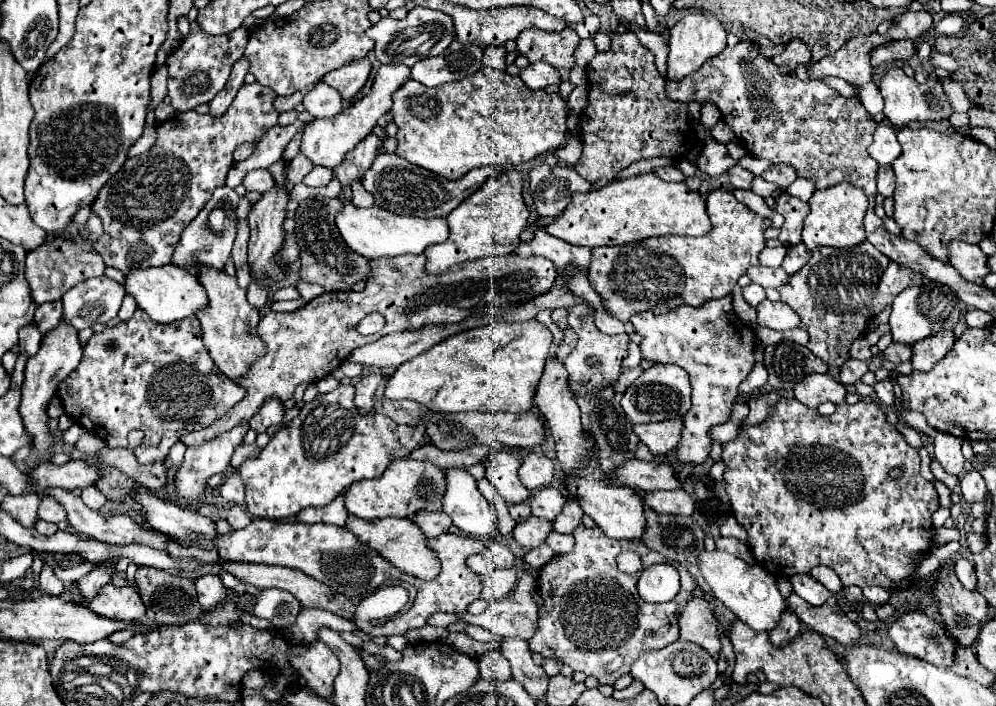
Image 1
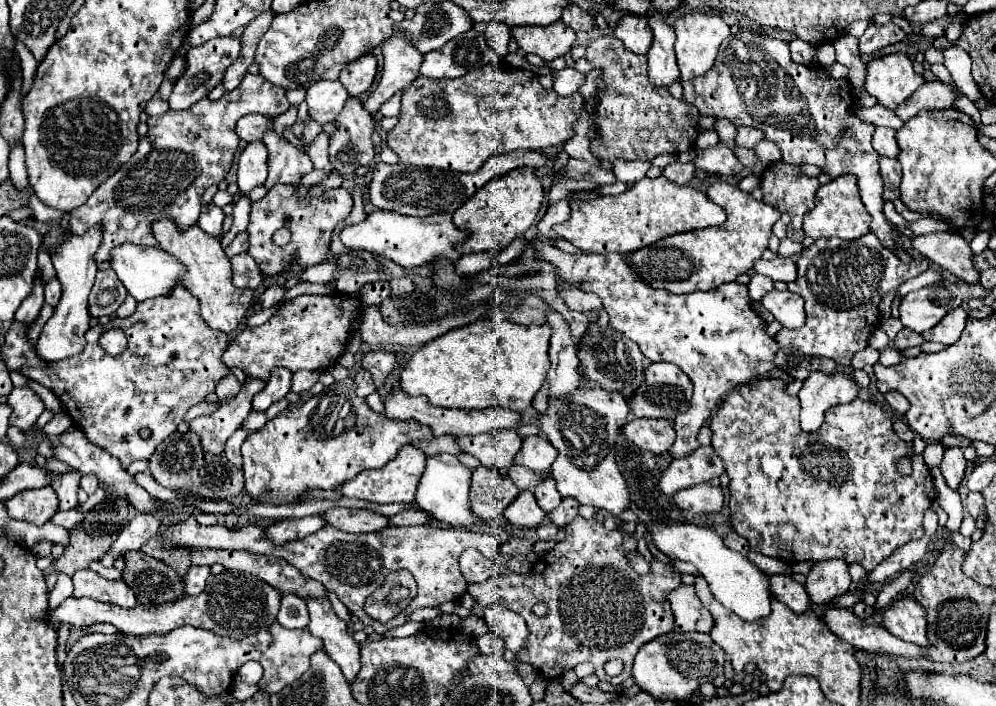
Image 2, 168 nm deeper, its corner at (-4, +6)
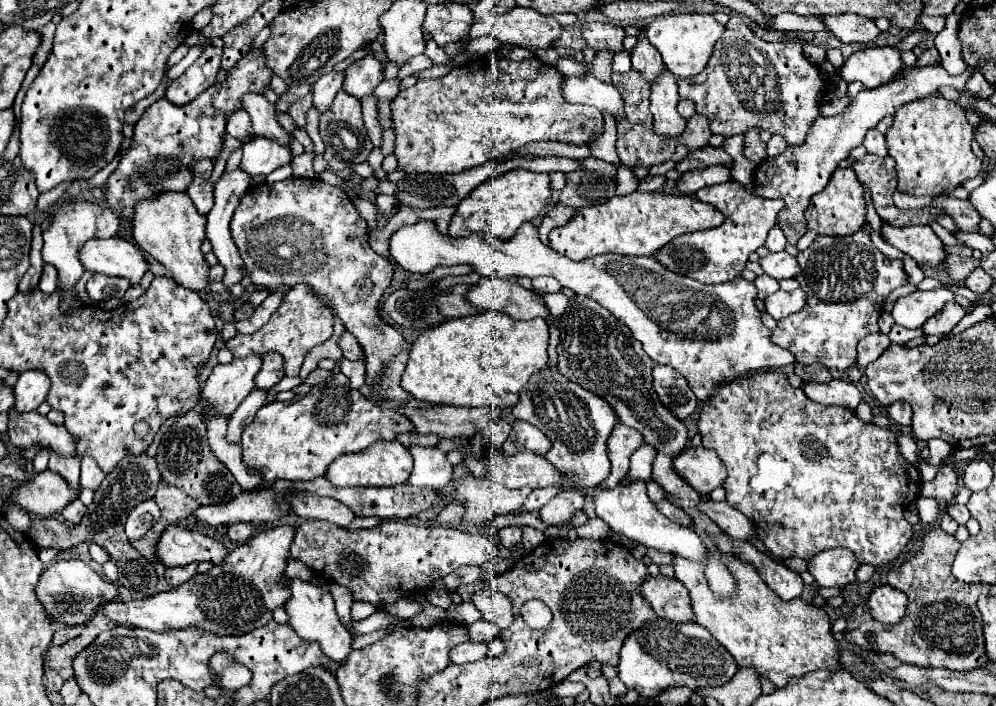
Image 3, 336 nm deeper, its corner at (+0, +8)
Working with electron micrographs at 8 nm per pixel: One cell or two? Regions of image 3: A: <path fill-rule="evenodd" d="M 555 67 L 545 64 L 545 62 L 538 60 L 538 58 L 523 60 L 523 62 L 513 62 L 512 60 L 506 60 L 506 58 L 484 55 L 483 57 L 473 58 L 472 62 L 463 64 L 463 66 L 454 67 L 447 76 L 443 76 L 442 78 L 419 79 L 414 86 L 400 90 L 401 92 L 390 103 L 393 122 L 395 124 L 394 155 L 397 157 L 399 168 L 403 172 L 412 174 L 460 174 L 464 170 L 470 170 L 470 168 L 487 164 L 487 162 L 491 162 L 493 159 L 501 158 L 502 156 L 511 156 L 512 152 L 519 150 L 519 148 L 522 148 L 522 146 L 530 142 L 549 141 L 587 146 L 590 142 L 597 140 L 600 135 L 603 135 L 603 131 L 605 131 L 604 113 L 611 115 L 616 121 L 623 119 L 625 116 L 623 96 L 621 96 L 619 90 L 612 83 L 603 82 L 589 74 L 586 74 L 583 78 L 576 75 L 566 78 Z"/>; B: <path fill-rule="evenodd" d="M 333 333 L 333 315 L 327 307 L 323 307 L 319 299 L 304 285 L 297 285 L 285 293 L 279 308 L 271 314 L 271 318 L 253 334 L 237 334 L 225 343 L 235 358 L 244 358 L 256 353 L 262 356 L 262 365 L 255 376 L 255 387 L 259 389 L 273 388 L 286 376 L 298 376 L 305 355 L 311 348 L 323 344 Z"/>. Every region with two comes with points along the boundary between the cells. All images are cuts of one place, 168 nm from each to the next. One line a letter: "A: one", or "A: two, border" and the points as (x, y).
A: two, border (566, 78), (562, 85), (562, 93), (568, 101), (594, 106), (603, 113)
B: two, border (262, 357), (265, 353), (277, 351), (283, 359), (285, 374)

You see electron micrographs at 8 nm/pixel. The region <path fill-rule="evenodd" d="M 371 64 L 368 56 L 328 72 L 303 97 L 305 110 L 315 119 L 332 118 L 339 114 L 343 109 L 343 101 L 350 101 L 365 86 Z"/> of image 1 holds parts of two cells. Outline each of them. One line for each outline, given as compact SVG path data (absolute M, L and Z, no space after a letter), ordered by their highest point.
M370 56L354 60L346 66L341 66L323 76L322 81L335 88L342 99L350 101L365 86L371 72Z
M318 81L318 84L303 97L302 104L311 116L322 119L339 114L343 109L343 101L335 88L331 88L323 81Z

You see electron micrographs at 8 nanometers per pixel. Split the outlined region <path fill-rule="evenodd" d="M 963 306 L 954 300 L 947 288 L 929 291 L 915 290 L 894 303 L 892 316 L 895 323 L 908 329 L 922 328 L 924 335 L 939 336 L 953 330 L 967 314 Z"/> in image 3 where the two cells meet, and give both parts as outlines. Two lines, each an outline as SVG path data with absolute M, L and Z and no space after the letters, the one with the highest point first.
M945 287L929 291L915 290L913 294L898 298L894 303L892 316L895 323L904 328L922 328L931 316L939 312L946 302L953 299L953 292Z
M954 299L946 302L939 312L936 312L934 316L927 320L927 323L923 324L924 335L939 336L949 333L959 324L959 321L967 312L968 310L957 304Z

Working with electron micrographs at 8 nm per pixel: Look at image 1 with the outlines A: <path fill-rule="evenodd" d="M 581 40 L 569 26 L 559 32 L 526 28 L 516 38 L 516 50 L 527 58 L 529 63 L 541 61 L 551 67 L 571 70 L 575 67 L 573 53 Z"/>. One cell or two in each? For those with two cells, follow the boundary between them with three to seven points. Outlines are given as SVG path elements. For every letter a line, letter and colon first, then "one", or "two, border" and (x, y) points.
A: one

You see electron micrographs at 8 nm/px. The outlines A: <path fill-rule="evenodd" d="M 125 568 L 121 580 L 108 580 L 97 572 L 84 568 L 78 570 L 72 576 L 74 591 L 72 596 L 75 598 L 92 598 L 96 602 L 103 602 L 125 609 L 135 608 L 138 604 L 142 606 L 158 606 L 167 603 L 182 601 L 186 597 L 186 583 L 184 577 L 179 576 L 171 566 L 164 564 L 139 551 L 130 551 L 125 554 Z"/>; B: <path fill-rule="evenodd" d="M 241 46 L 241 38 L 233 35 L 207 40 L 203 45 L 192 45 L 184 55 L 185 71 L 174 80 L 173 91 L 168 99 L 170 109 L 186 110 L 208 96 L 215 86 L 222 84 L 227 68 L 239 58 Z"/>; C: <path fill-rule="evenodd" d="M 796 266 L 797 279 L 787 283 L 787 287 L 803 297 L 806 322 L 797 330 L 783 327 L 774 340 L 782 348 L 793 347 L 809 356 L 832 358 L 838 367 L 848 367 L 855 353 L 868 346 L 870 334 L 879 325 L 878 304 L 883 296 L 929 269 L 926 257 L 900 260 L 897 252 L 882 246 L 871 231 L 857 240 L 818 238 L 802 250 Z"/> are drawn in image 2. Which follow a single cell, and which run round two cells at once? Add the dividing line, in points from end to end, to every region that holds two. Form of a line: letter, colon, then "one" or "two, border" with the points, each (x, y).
A: two, border (121, 579), (130, 588), (138, 603)
B: one
C: one

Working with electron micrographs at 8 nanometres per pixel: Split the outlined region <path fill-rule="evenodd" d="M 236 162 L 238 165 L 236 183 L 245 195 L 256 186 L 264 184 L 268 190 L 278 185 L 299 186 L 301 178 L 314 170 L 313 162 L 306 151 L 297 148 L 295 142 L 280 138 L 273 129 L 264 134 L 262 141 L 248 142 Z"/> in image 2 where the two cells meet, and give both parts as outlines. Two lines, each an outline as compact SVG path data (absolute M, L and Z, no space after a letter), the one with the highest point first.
M273 129L264 134L262 142L268 150L268 190L278 185L299 186L301 178L314 170L306 151L297 148L295 142L280 138Z
M262 141L248 142L243 148L238 165L237 184L243 194L251 192L256 186L265 184L268 177L268 150Z

